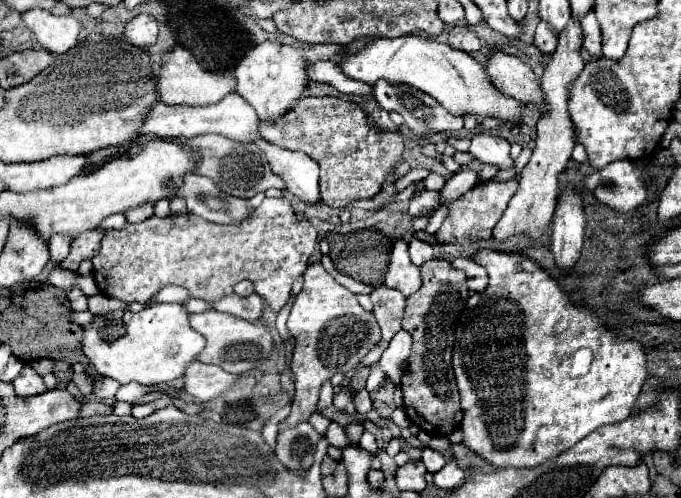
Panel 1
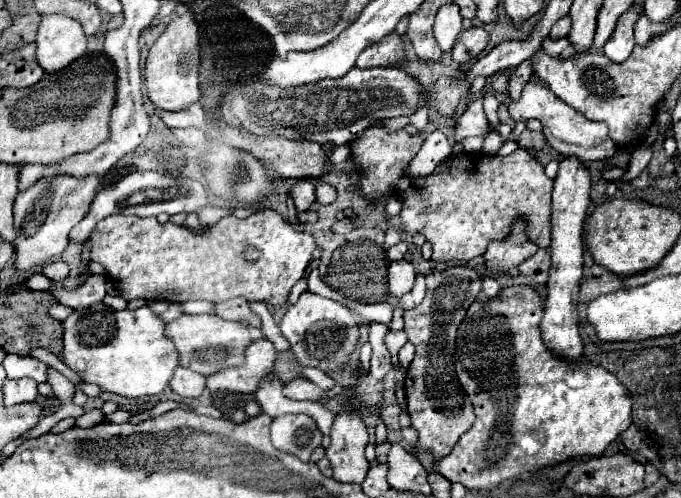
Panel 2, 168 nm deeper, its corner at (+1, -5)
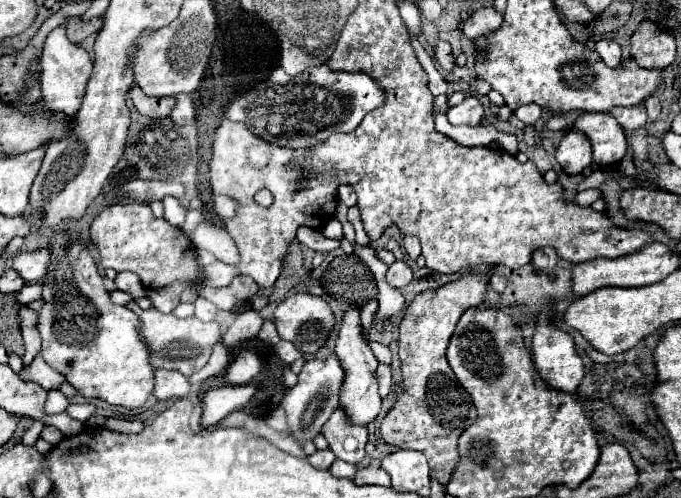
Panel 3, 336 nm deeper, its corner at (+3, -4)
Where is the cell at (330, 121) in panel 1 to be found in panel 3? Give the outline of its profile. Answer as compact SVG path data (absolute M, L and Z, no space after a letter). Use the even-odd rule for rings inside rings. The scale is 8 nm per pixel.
M136 84L132 86L130 96L132 96L132 102L138 108L138 112L148 116L148 118L166 118L166 116L170 116L172 108L176 106L176 100L172 96L168 96L168 98L150 98Z

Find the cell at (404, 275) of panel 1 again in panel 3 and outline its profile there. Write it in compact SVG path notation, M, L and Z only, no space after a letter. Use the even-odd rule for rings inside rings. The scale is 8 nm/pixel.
M396 260L388 272L386 272L386 282L392 286L392 288L404 288L406 284L412 282L412 268L402 262L402 260Z

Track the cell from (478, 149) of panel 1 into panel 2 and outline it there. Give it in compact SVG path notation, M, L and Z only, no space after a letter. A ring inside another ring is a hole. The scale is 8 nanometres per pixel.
M482 95L468 103L464 113L456 119L456 127L454 127L456 143L460 143L466 137L474 137L474 135L482 135L482 137L488 135L488 119L482 109Z

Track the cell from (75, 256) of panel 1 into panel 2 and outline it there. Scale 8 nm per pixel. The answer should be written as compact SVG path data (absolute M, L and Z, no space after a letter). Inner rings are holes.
M52 261L42 267L42 275L46 275L50 281L62 281L68 277L68 265L64 261Z

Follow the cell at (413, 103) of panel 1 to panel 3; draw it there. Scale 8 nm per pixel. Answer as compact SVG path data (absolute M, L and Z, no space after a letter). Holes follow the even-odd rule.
M280 66L254 88L230 98L230 120L242 122L262 140L290 148L310 150L330 134L352 132L362 118L382 106L386 92L362 72L336 72L328 66L314 66L302 74L288 76Z

